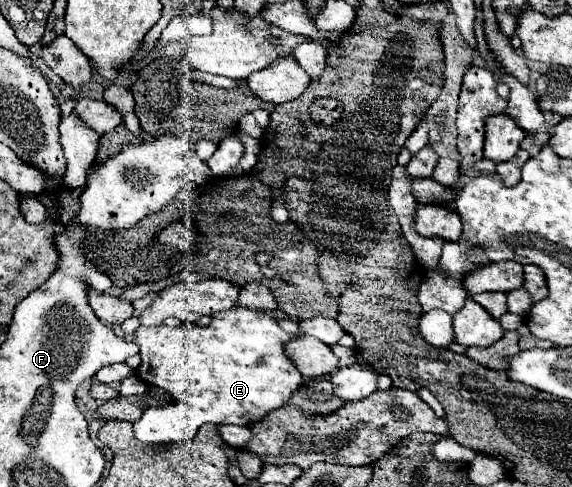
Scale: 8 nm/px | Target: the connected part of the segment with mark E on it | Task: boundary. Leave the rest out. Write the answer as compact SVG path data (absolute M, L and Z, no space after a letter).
M241 306L223 310L213 314L209 326L177 326L169 328L165 324L147 328L139 326L135 330L135 342L139 344L141 364L137 368L137 376L145 384L159 386L173 396L173 404L169 407L148 408L142 417L133 423L135 437L147 444L165 444L192 440L205 422L211 424L253 424L263 420L267 412L285 406L291 394L303 384L303 376L295 368L293 360L289 360L285 352L285 344L293 340L293 334L283 332L275 322L275 312L255 312L245 310Z

